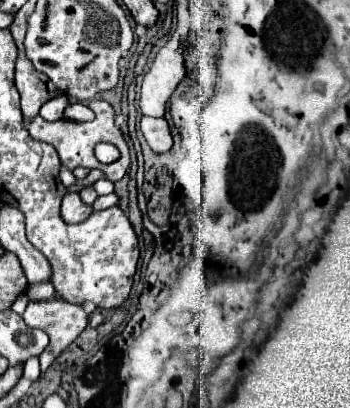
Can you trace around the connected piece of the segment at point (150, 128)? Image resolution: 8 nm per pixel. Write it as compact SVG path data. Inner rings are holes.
M142 117L140 129L142 129L142 133L154 153L166 153L172 149L172 135L170 135L166 119Z

